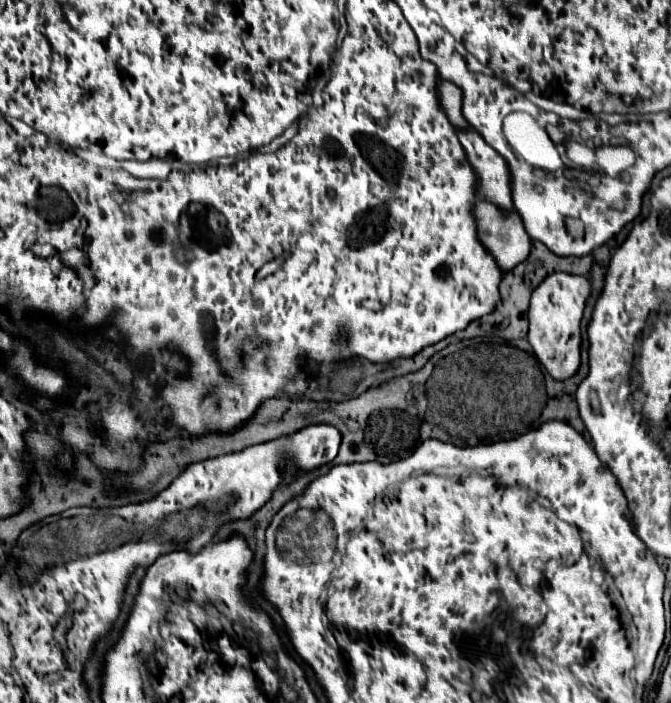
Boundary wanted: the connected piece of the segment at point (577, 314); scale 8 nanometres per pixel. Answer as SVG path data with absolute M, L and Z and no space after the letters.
M553 273L547 277L531 295L529 305L529 333L527 339L549 371L553 379L569 379L579 369L579 345L581 345L581 317L585 309L585 301L591 293L589 277L577 277L569 273Z

